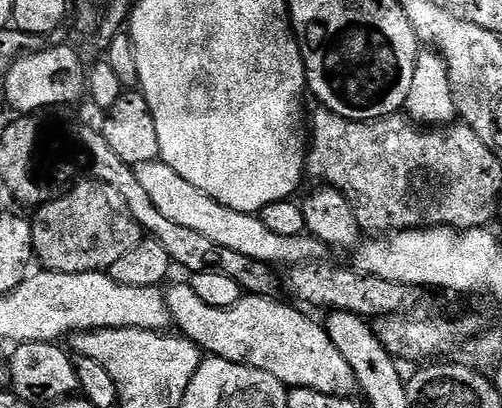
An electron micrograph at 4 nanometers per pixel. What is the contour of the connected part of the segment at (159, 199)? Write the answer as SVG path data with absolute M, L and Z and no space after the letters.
M161 159L150 164L137 165L136 173L140 186L144 186L144 194L152 200L152 206L164 214L164 218L177 222L187 230L196 230L196 234L204 234L216 246L224 246L228 250L236 250L236 254L244 254L253 260L259 260L271 266L293 266L318 262L327 255L328 249L309 234L284 238L280 234L272 234L268 226L264 226L261 215L232 210L228 206L220 206L204 190L196 190L192 182L184 182L172 166L162 163Z

